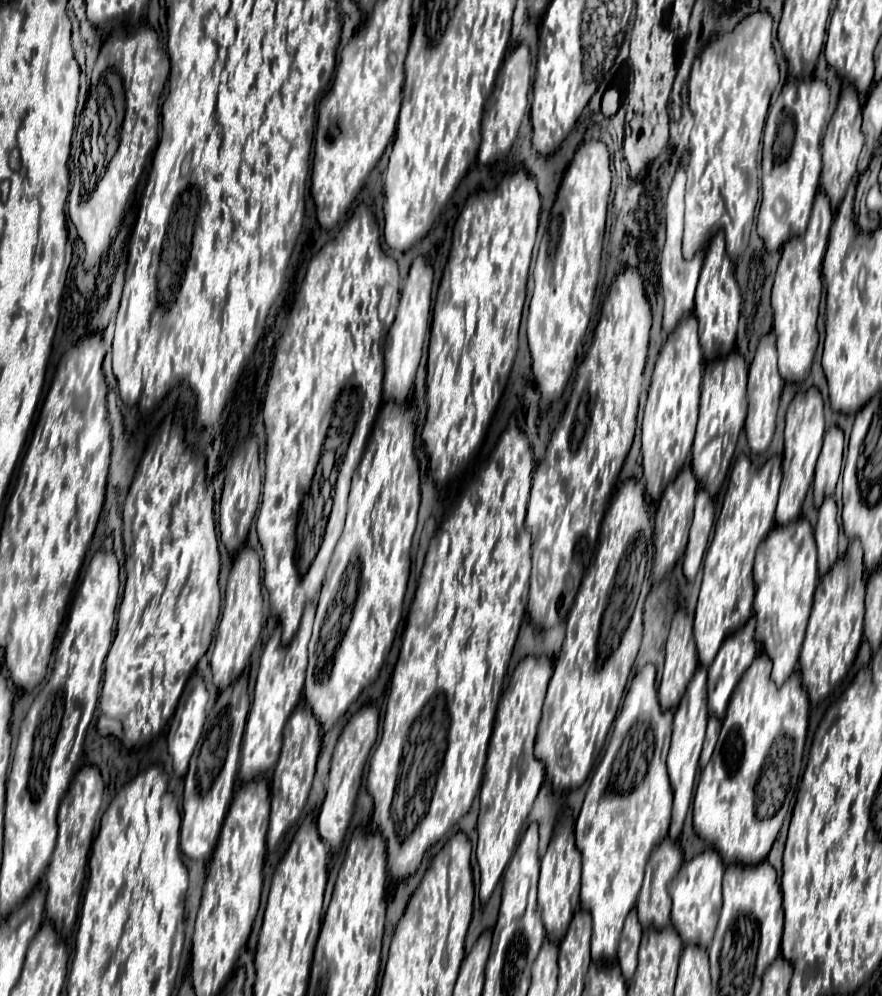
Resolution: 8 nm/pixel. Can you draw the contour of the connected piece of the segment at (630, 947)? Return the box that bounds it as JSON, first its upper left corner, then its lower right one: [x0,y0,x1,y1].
[619,908,643,980]

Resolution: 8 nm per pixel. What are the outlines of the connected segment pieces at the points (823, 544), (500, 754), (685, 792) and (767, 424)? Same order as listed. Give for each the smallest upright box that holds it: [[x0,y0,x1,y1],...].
[[815,496,837,576],[477,656,553,904],[667,666,707,840],[745,334,783,452]]

